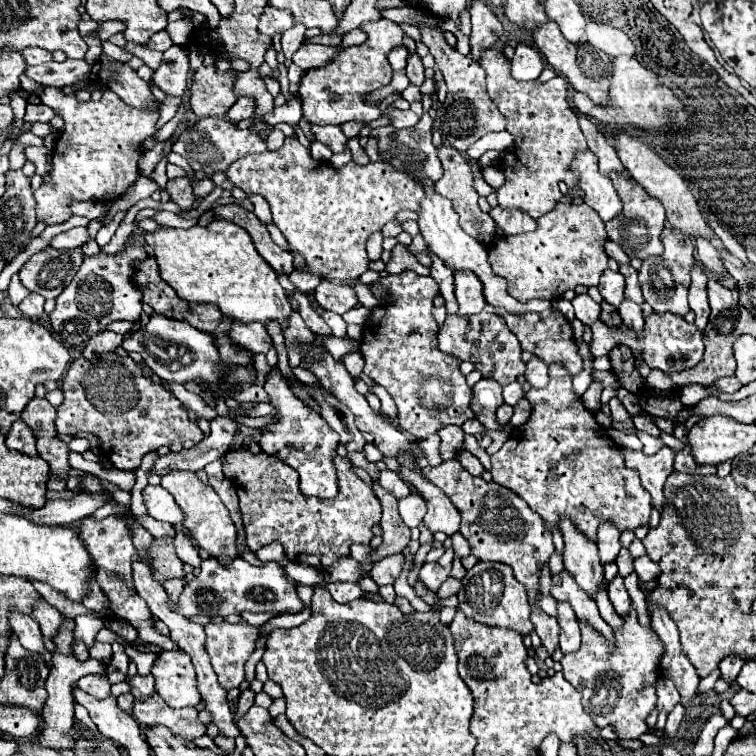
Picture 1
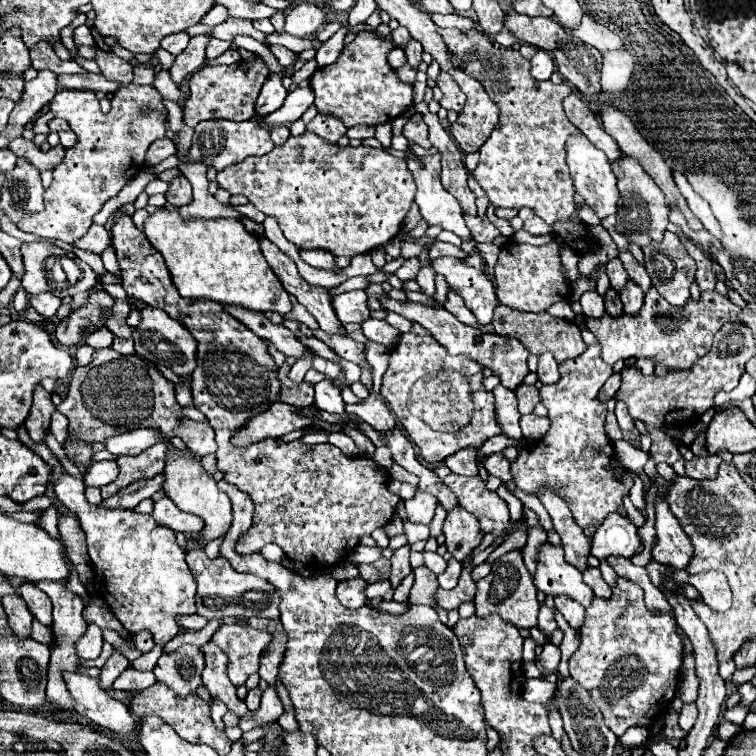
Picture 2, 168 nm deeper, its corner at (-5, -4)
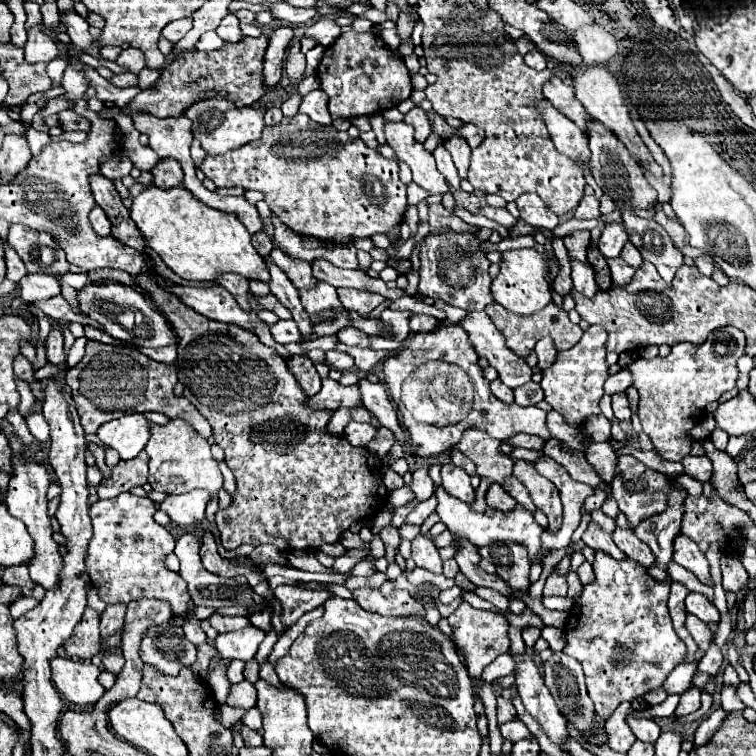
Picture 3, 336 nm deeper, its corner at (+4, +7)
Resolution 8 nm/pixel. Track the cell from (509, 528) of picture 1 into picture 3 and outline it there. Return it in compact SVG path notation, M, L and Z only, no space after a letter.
M452 463L442 465L442 487L446 489L446 493L450 493L452 497L458 497L464 503L474 501L474 489L470 485L468 473L464 473Z

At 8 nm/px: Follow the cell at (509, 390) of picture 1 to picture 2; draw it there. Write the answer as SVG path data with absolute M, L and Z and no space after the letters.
M521 384L521 386L515 390L515 396L517 396L517 402L519 402L519 412L521 412L521 414L533 412L535 404L539 402L537 388L535 388L535 386L525 386L525 384Z

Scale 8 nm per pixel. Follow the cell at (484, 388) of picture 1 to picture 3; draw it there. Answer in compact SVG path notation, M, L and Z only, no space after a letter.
M494 379L494 381L490 383L490 387L492 387L492 393L494 393L500 401L504 401L504 403L512 403L512 401L514 401L514 391L508 389L500 379Z

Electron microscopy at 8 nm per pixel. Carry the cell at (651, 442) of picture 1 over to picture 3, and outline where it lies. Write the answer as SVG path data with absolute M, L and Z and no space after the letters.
M736 327L716 329L706 343L694 347L692 343L678 343L672 347L668 357L638 359L628 365L634 387L640 393L638 415L644 433L652 439L656 453L666 461L682 461L694 439L690 431L700 423L708 403L718 401L724 391L736 387L736 361L744 355L744 333Z

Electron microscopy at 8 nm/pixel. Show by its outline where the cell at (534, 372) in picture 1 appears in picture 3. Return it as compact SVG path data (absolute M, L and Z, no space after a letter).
M544 337L544 339L540 339L538 343L536 343L536 355L538 355L538 367L540 369L546 369L546 367L550 367L554 361L556 361L556 347L554 347L554 341L552 341L552 337Z

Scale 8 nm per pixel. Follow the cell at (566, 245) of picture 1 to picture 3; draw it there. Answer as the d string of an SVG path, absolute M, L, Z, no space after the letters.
M514 249L504 253L500 275L492 281L494 301L516 315L532 315L552 303L552 289L544 279L544 257L536 249Z

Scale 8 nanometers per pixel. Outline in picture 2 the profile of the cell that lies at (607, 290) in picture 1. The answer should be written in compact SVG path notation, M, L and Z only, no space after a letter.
M609 260L607 262L607 276L611 280L611 288L615 292L621 292L625 288L625 282L629 282L629 276L619 260Z

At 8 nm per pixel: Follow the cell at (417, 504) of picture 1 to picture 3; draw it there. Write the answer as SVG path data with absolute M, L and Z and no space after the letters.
M424 465L412 473L414 479L412 479L410 489L416 493L416 501L424 501L434 495L434 481L430 479L428 471L430 471L430 465Z

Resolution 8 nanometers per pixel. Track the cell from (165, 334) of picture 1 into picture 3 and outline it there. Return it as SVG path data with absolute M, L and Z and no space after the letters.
M88 279L86 285L76 291L76 299L80 303L80 307L78 307L80 313L98 321L110 337L128 341L128 343L136 345L138 349L166 347L166 345L172 345L176 339L168 321L156 311L156 307L146 297L136 293L132 287L126 287L118 281L98 283L98 281Z

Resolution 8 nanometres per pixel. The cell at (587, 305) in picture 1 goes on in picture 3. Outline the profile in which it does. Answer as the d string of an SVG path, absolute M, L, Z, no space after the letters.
M570 259L570 265L572 265L574 289L580 291L580 293L584 293L586 297L592 297L598 291L592 267L588 263L582 263L582 261L576 261L576 259Z

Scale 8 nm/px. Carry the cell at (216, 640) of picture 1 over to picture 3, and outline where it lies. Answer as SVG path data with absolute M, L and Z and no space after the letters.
M214 613L208 621L210 621L210 625L212 625L218 633L244 629L244 627L248 627L248 625L250 625L248 617L224 617L224 615L220 615L220 613Z

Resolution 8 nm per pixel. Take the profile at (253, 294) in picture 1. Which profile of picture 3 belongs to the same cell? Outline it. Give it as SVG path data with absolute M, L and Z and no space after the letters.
M156 185L144 187L144 191L134 197L130 217L146 239L146 245L162 257L168 269L186 281L212 281L222 273L238 273L246 279L268 283L264 257L252 247L250 233L240 219L204 205L184 185L172 189L160 189Z

